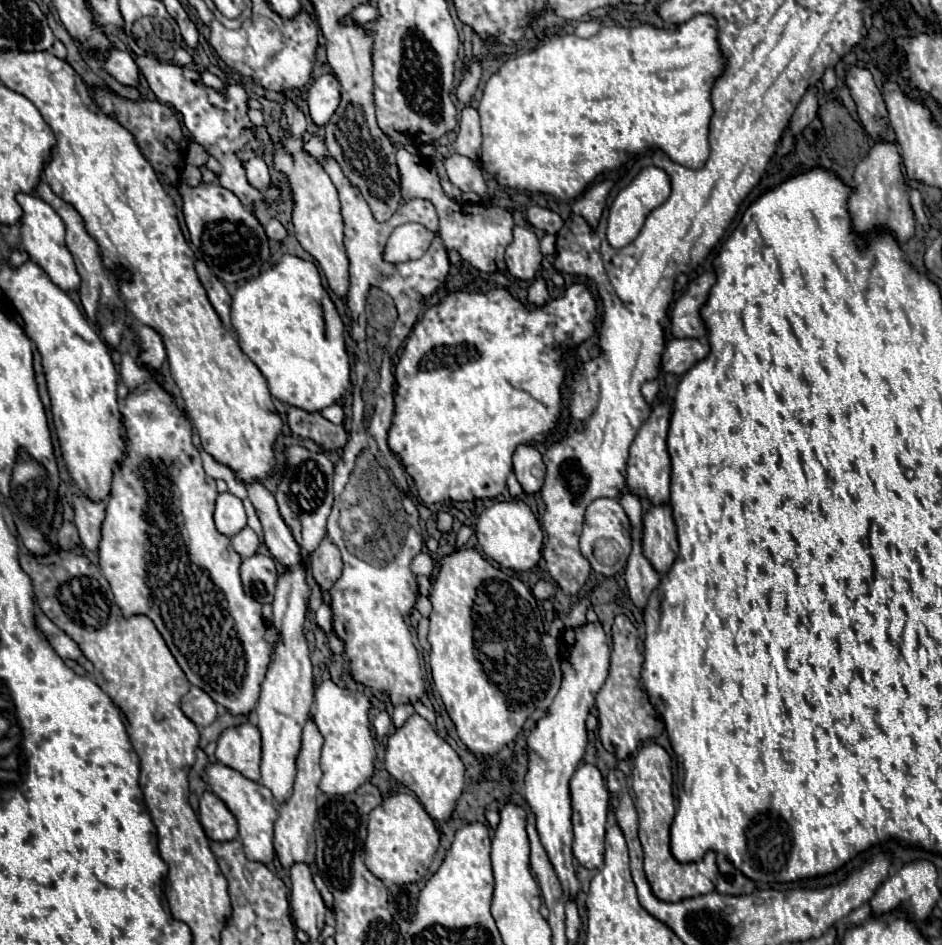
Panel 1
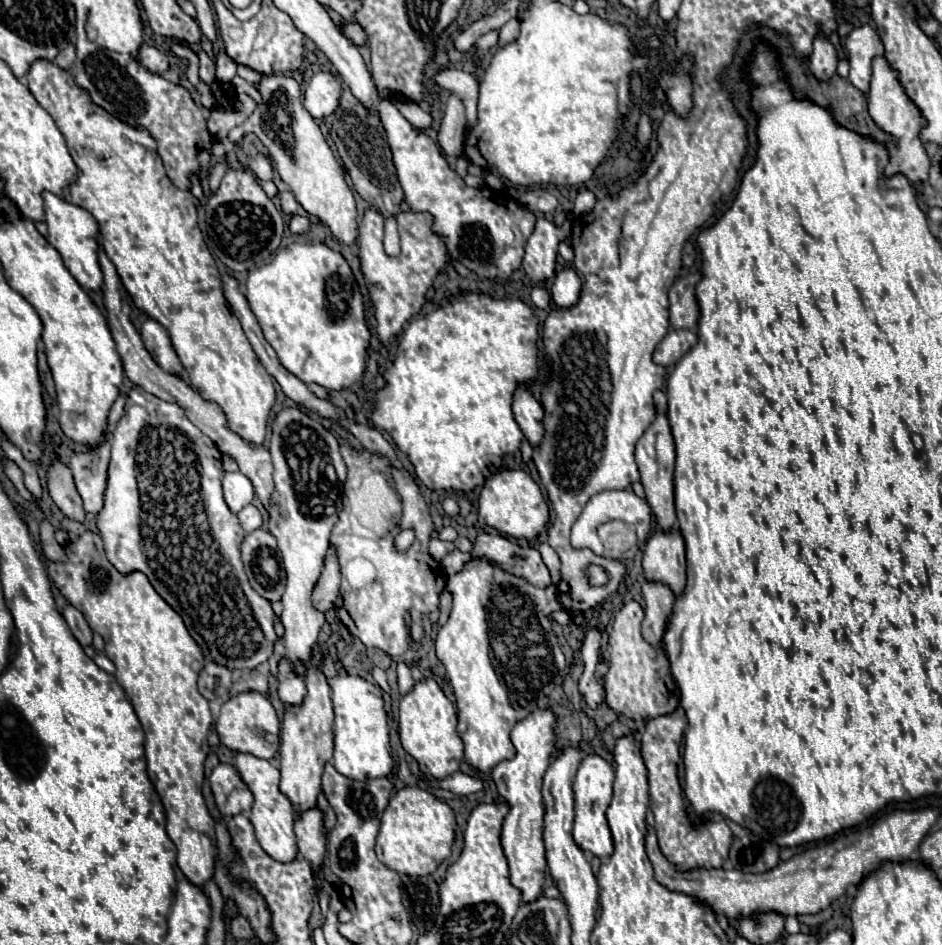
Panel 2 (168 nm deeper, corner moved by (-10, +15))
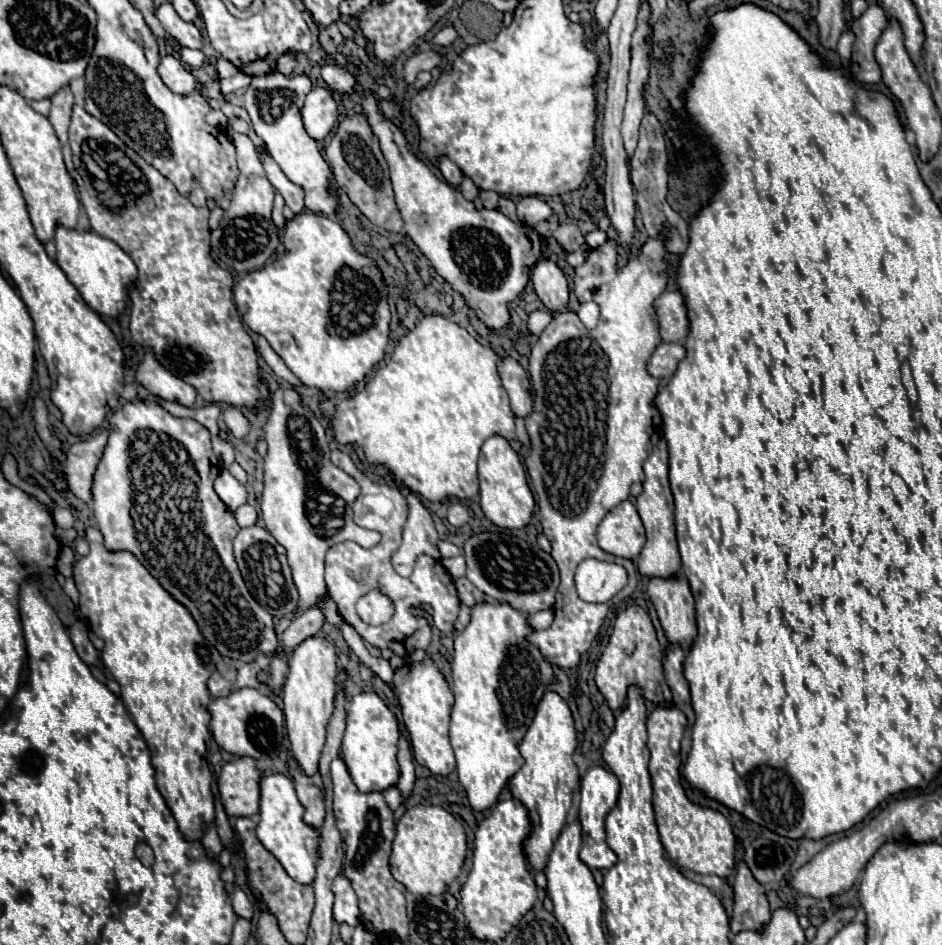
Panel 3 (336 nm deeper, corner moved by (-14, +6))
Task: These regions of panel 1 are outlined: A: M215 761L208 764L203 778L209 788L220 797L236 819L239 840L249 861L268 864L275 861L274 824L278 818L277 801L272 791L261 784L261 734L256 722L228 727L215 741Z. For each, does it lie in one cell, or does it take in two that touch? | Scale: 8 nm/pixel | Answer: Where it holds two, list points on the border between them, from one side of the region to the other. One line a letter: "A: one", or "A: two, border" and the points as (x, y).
A: two, border (215, 761), (235, 768), (251, 780), (259, 781)

